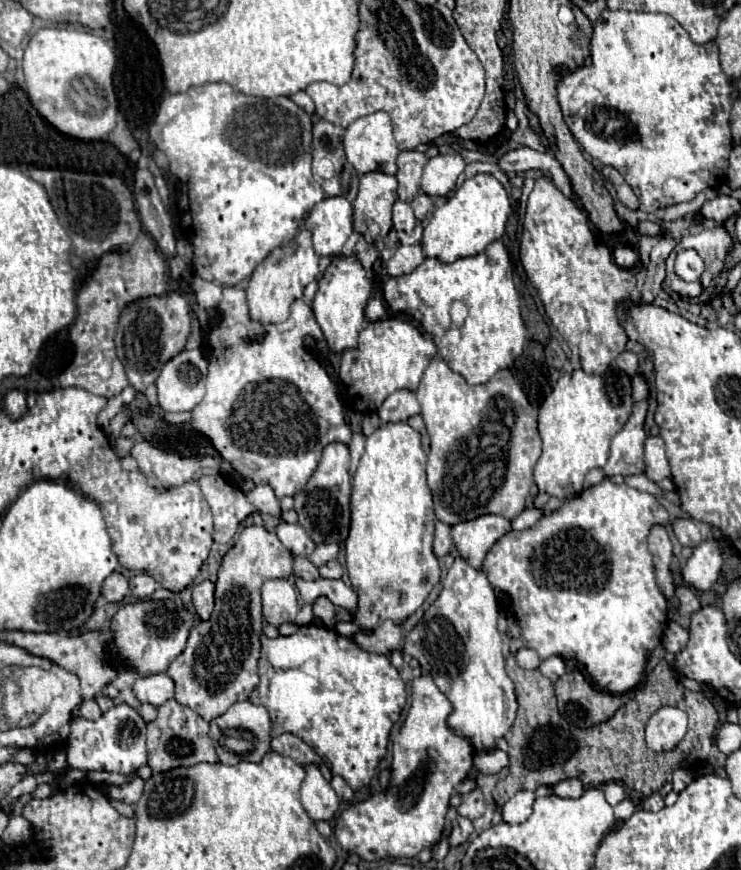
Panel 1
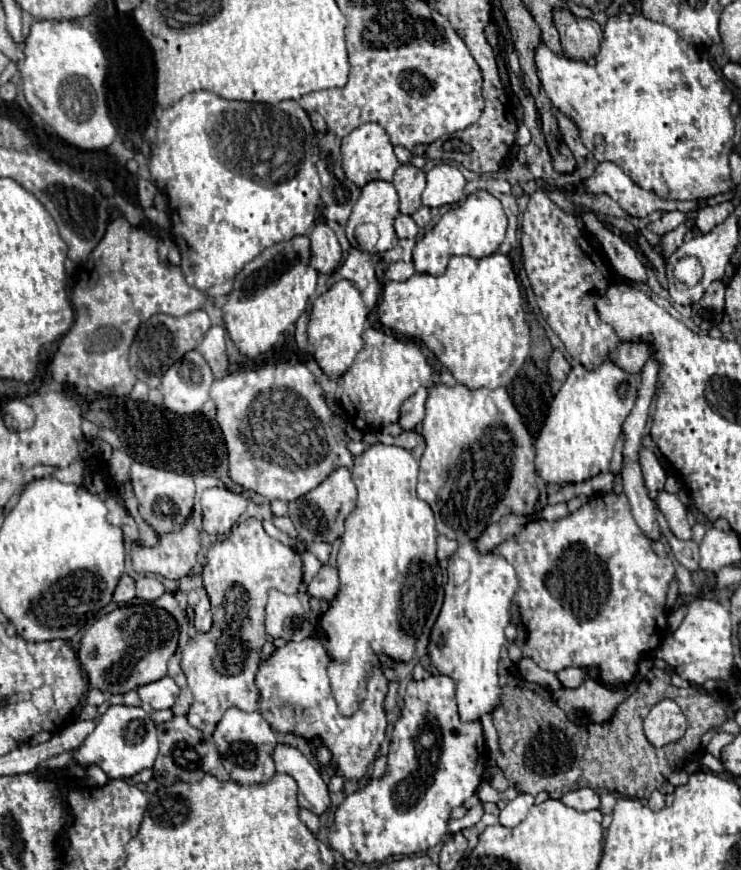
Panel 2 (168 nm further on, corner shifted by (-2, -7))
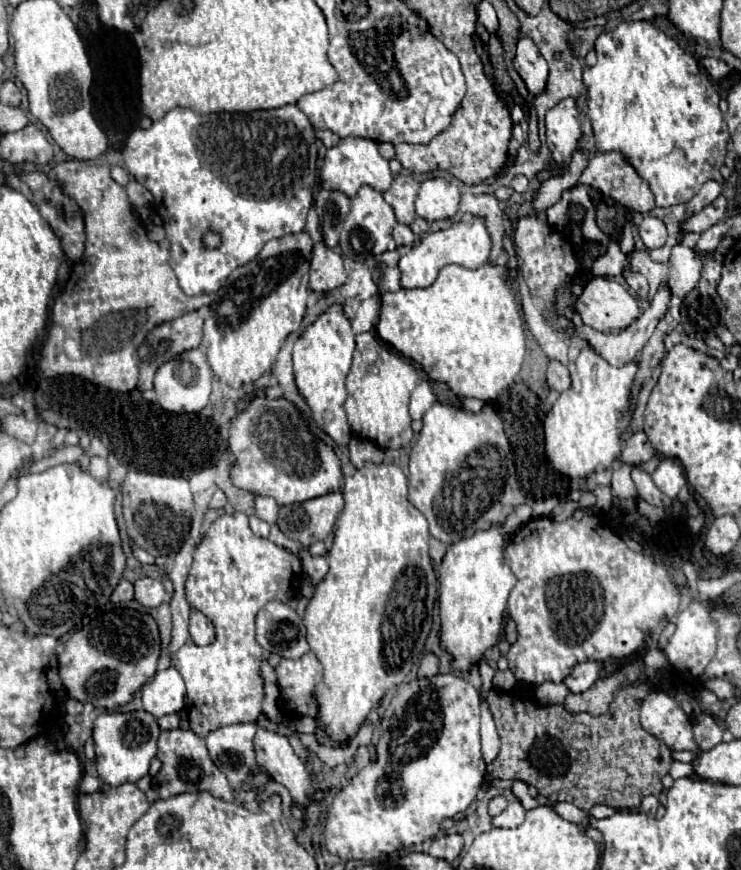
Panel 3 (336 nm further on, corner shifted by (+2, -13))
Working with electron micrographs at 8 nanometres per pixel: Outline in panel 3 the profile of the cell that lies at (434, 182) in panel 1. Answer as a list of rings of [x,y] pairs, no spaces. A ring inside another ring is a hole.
[[[444,177],[426,179],[420,185],[420,193],[416,197],[416,213],[430,223],[450,219],[456,215],[458,203],[460,203],[460,191],[454,181]]]

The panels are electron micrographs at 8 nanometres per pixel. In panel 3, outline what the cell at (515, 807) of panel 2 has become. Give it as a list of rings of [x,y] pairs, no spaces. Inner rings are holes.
[[[512,801],[500,815],[492,817],[494,827],[504,827],[504,829],[514,829],[524,821],[526,809],[520,805],[520,801]]]

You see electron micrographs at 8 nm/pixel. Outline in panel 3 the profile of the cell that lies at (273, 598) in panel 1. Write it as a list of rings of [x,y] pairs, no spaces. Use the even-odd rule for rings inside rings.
[[[270,601],[256,615],[256,641],[268,653],[300,659],[308,653],[306,627],[298,613],[280,601]]]

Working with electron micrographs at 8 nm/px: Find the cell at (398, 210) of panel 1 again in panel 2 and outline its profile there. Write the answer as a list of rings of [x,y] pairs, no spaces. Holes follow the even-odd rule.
[[[398,215],[396,217],[396,223],[394,223],[394,229],[398,233],[400,239],[414,239],[418,235],[418,225],[414,223],[414,219],[410,215]]]

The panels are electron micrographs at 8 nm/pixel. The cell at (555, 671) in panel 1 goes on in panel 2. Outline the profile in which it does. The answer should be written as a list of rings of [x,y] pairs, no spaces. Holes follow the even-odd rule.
[[[568,667],[556,673],[562,687],[578,687],[584,681],[584,671],[580,667]]]

